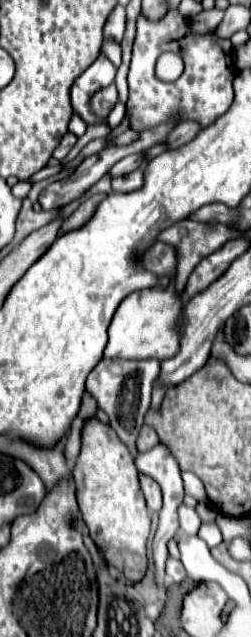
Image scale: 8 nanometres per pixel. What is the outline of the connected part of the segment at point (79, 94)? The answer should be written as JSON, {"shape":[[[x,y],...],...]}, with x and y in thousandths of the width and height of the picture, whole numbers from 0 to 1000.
{"shape":[[[402,83],[394,93],[355,102],[339,108],[339,115],[291,130],[283,137],[283,159],[291,159],[291,171],[315,174],[315,181],[339,187],[347,196],[371,196],[402,187],[386,187],[363,171],[355,171],[355,155],[378,143],[394,143],[394,137],[426,137],[434,130],[458,127],[458,102]]]}

